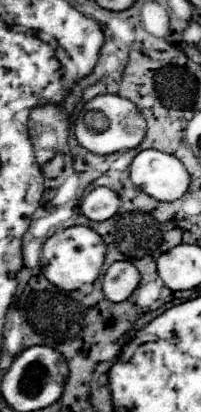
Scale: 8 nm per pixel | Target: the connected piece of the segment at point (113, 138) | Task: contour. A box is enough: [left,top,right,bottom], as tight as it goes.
[74,93,146,155]

